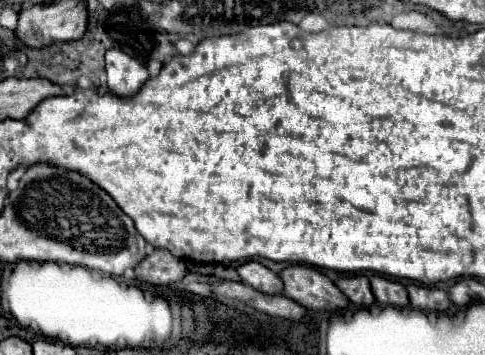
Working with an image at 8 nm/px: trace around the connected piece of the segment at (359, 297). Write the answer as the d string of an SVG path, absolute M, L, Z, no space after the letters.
M352 276L352 278L338 278L336 286L342 290L342 294L358 304L358 306L370 306L374 304L374 296L370 292L370 284L366 276Z

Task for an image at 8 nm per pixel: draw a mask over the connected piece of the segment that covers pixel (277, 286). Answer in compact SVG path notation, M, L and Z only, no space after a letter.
M246 262L242 266L236 268L240 280L264 294L280 294L282 292L282 280L278 278L278 274L270 272L268 268L264 268L260 262Z

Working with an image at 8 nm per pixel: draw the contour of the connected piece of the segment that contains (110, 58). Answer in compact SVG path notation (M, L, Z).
M116 48L105 53L105 72L108 76L108 92L120 98L134 96L150 78L146 66Z

